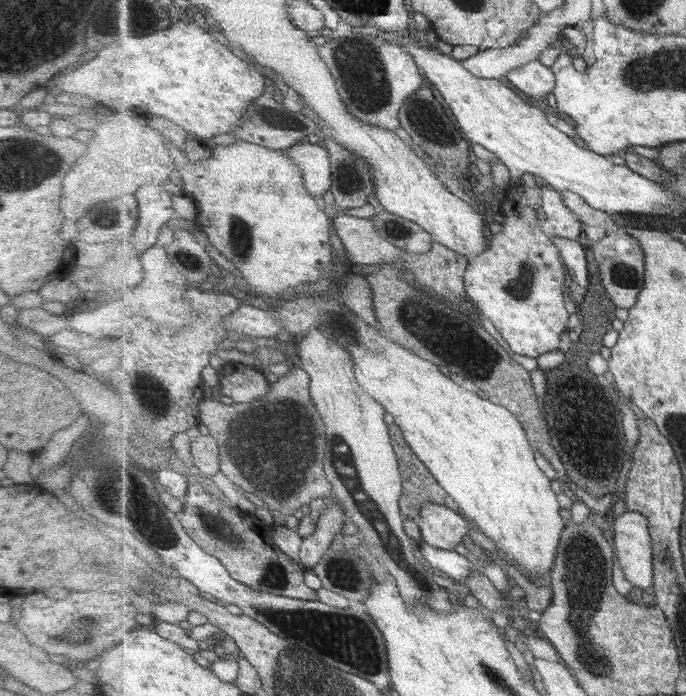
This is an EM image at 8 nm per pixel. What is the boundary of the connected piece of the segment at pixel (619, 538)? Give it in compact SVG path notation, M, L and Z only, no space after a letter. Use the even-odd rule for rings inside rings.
M626 510L614 522L616 557L626 580L639 589L654 586L655 550L647 516Z

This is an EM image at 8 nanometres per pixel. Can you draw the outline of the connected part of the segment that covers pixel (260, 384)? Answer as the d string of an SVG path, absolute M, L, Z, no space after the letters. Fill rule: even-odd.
M225 362L218 375L223 394L237 403L253 402L268 394L272 388L265 374L248 363Z

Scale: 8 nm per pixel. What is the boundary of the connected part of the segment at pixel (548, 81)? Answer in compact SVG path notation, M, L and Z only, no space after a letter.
M538 59L511 70L507 78L515 88L536 100L545 100L547 94L553 93L556 87L554 71Z

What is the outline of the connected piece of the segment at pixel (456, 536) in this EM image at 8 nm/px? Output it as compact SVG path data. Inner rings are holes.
M425 503L419 517L422 540L446 551L455 550L469 530L475 528L462 513L439 503Z

